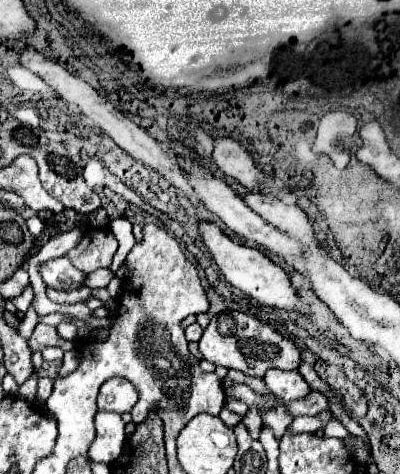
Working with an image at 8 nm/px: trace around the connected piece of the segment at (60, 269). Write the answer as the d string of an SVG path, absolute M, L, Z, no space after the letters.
M67 255L43 263L41 277L47 283L47 287L57 289L57 291L79 289L85 285L85 279L87 279L87 275L83 271L79 271Z

